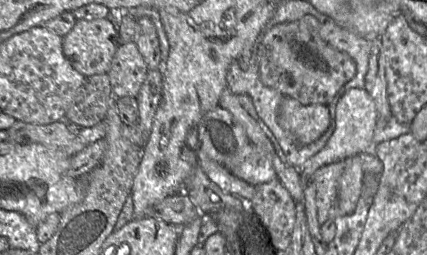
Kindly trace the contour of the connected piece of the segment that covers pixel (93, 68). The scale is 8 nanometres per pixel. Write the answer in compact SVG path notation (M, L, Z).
M111 17L76 20L73 28L62 39L64 56L84 77L107 73L118 46L117 26Z

